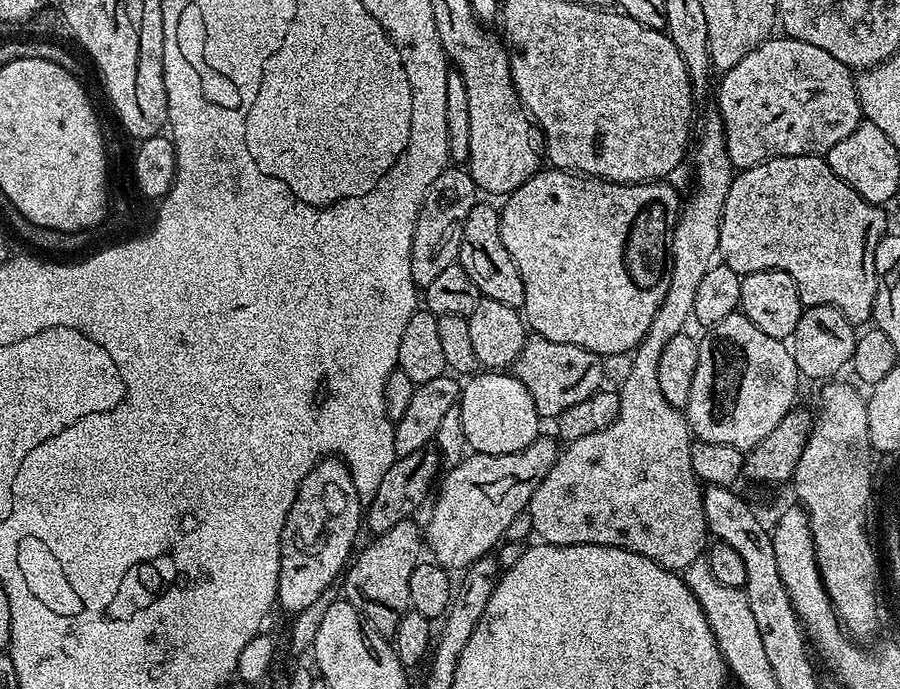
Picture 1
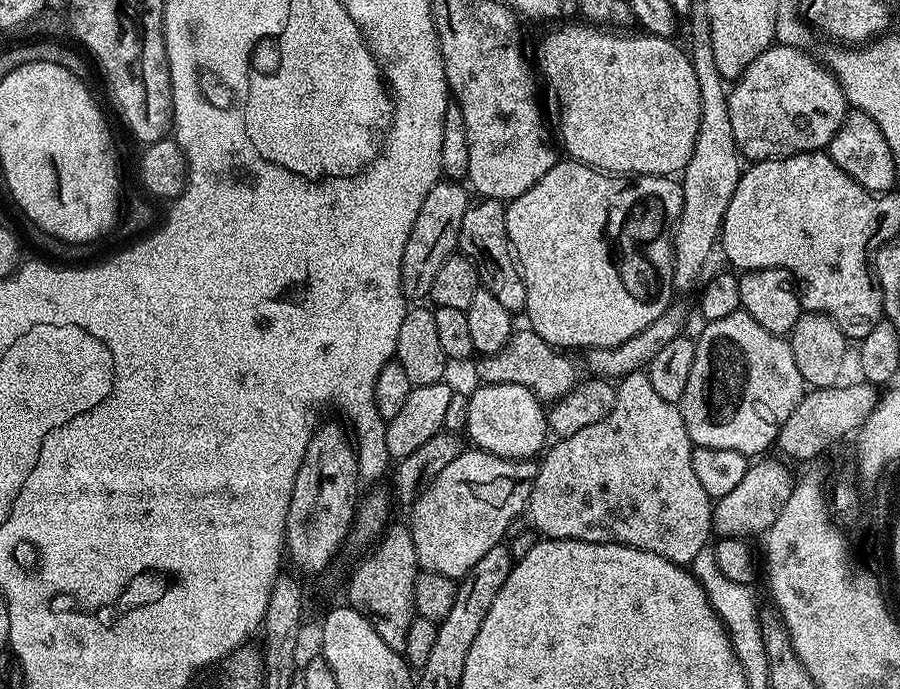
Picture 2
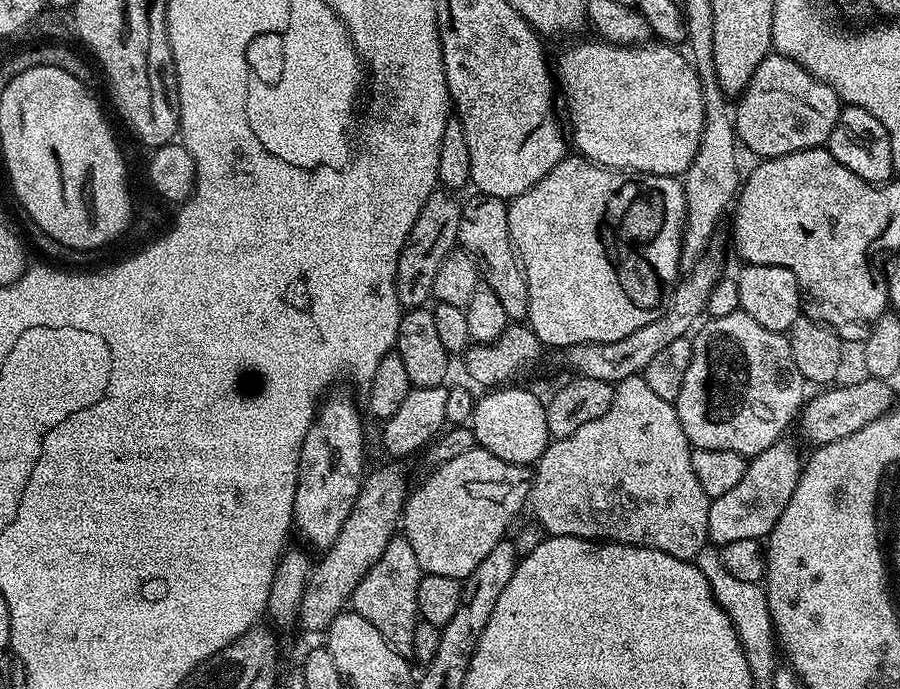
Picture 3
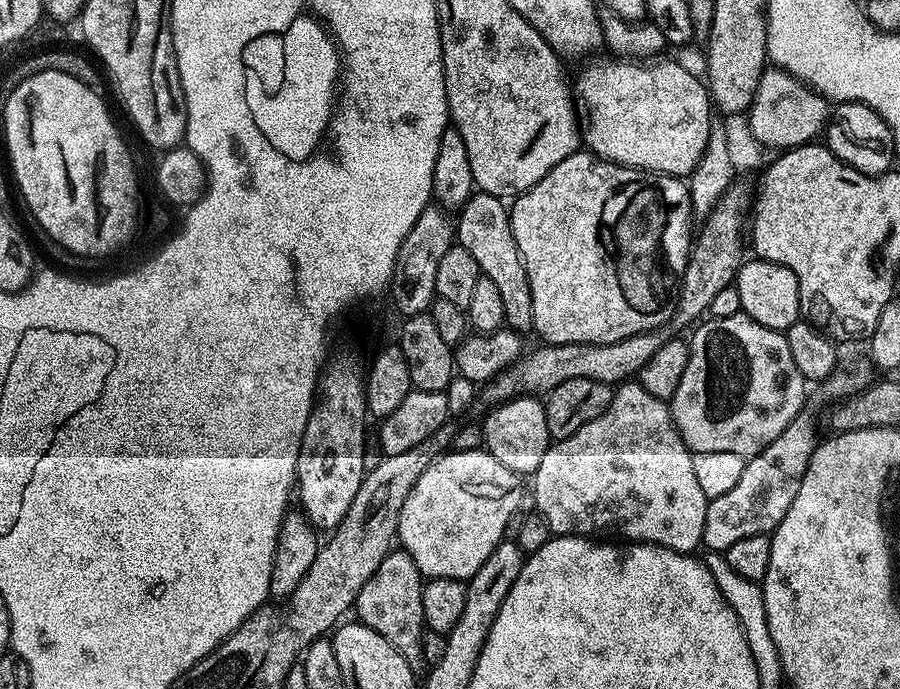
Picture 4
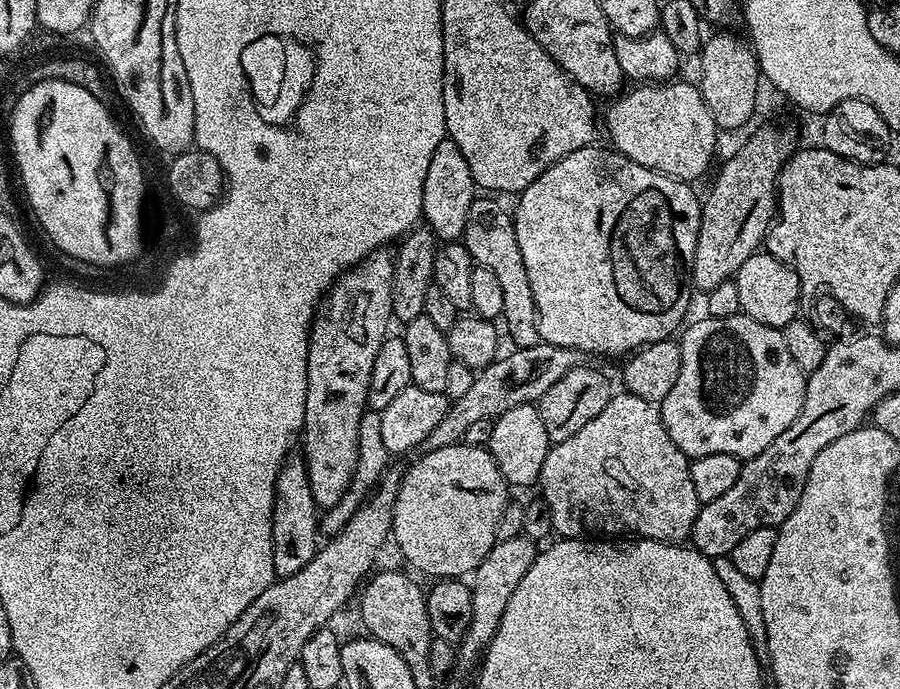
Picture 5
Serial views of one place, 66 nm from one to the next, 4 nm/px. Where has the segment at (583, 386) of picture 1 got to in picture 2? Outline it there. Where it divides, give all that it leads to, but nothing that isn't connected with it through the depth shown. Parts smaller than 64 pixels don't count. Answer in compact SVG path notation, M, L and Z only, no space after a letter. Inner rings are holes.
M531 330L513 331L508 344L501 352L486 356L475 361L476 372L485 384L513 384L526 386L530 394L534 394L541 402L555 402L570 394L578 383L576 364L567 351L553 348L547 344L537 332Z

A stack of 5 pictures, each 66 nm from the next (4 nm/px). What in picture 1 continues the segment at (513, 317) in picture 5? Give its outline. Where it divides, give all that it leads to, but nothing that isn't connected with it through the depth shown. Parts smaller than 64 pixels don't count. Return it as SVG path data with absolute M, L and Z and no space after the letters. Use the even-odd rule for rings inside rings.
M477 202L466 218L466 226L462 226L462 242L458 263L470 274L470 282L479 290L481 297L494 302L502 302L502 306L510 306L517 310L524 307L524 287L522 274L518 274L518 266L514 266L514 258L510 258L510 250L502 242L502 226L499 211L484 202Z

